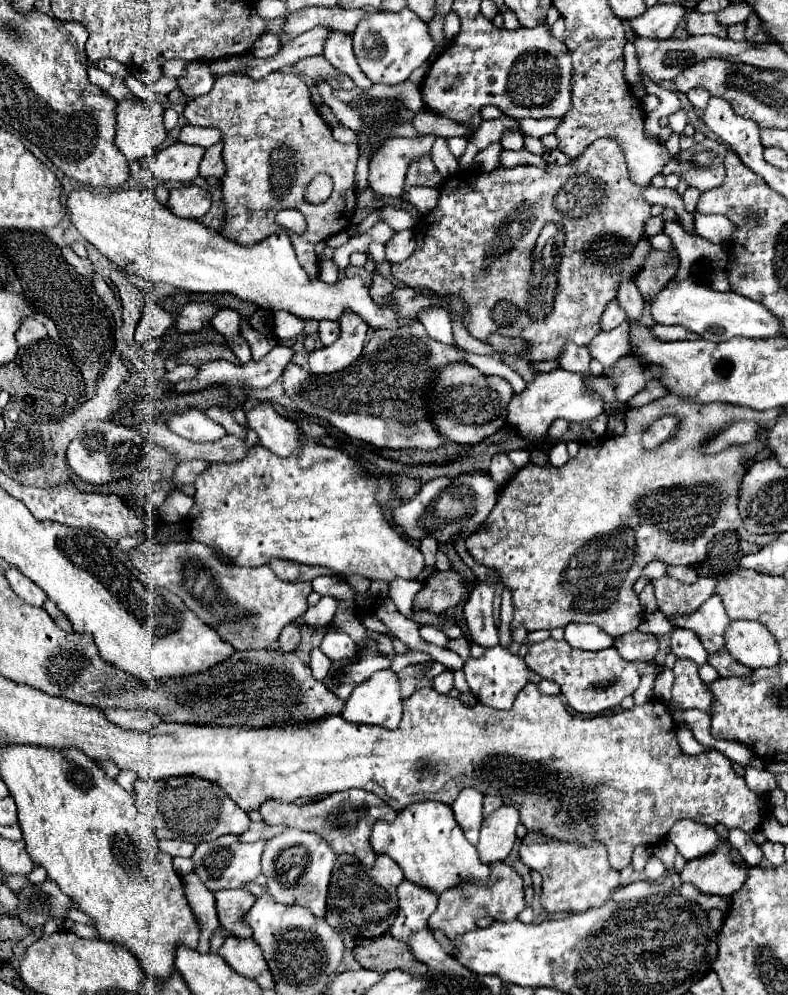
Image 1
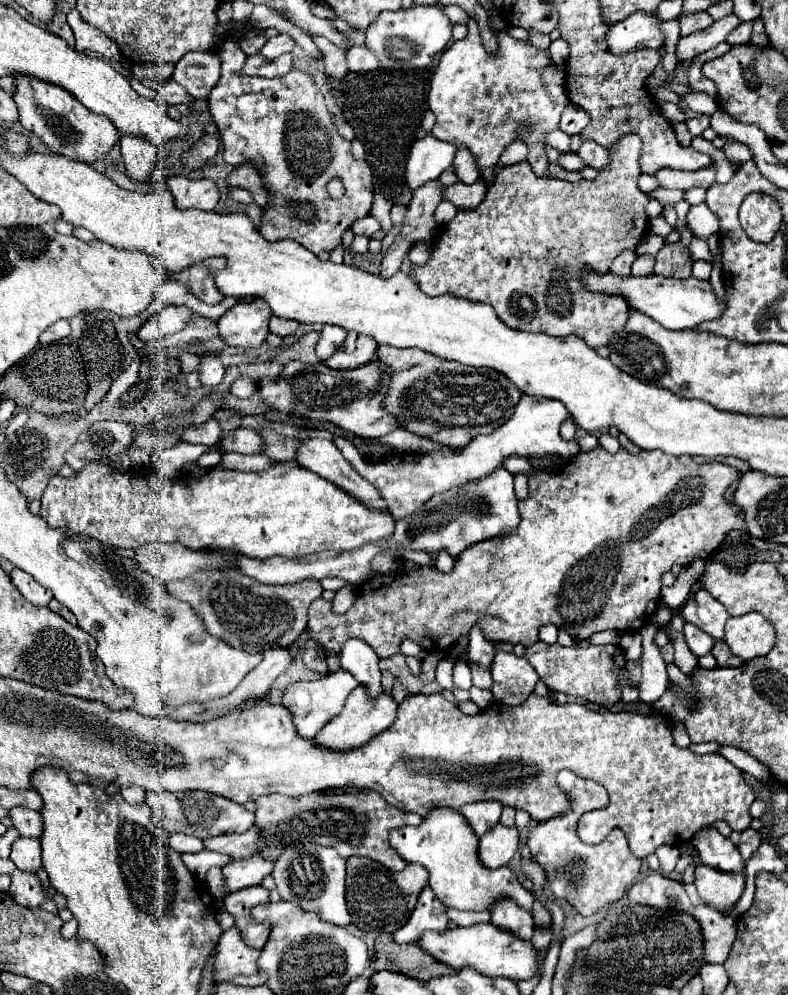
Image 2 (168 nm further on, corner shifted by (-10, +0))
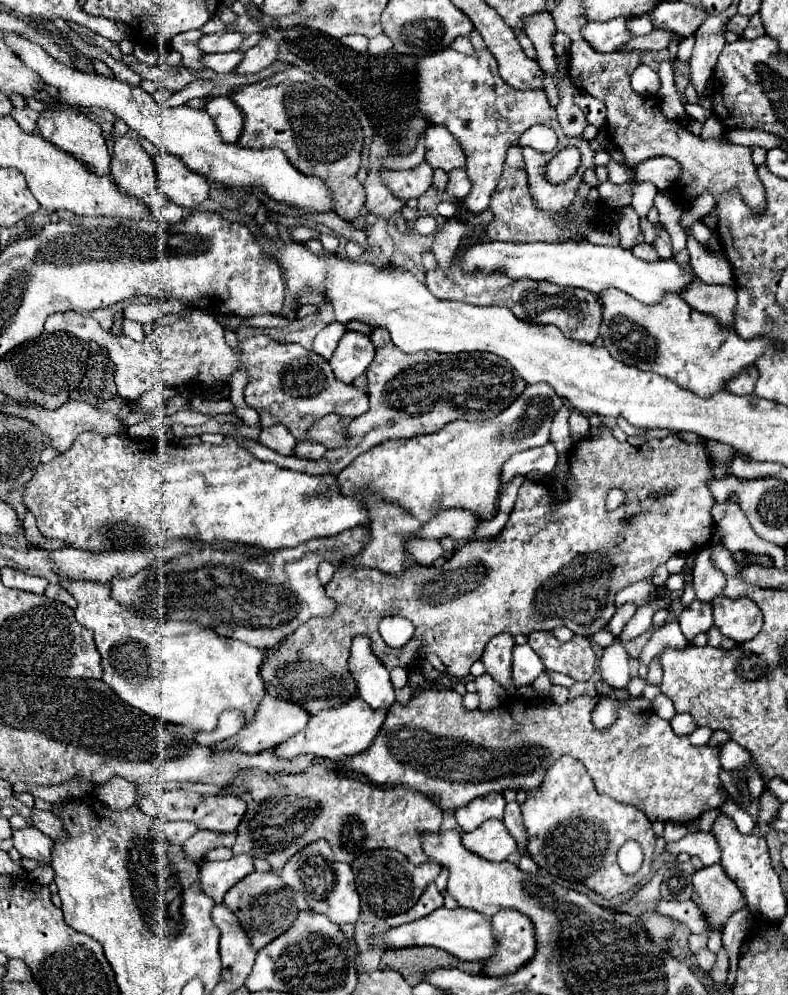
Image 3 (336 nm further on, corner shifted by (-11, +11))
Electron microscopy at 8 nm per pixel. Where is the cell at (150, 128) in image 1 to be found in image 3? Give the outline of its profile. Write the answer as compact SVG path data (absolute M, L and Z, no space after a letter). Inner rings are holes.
M121 136L121 138L117 138L117 142L115 142L115 156L113 156L113 160L111 160L111 176L113 176L113 180L117 182L117 186L119 186L123 192L141 198L141 200L149 206L153 218L155 218L163 228L169 228L171 224L181 222L181 218L185 218L187 210L181 208L181 206L177 206L177 204L173 204L173 202L157 188L153 158L143 150L143 146L139 144L139 140L135 140L135 138L131 138L131 136Z

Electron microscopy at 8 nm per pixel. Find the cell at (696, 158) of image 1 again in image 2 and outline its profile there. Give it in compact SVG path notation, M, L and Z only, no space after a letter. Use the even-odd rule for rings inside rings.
M708 167L708 171L676 171L676 169L660 169L656 171L656 181L666 189L680 189L686 191L690 187L704 187L708 189L714 183L714 167Z

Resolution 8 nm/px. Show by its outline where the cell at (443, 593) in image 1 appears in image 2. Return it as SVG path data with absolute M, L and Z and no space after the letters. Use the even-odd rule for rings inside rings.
M596 447L588 453L578 453L572 459L568 459L564 463L564 467L558 473L536 473L536 477L530 479L530 493L524 501L518 501L518 509L520 509L520 527L516 527L516 531L512 531L512 535L506 535L504 539L492 541L492 543L476 543L476 547L468 547L468 551L462 551L460 557L454 563L454 569L450 573L440 573L436 569L430 567L416 567L408 573L386 573L386 575L374 575L372 579L368 579L366 583L362 583L356 589L356 601L350 607L350 611L336 615L332 611L332 603L326 599L316 599L310 609L308 609L308 633L310 637L326 651L340 655L342 645L356 637L366 641L380 659L392 657L396 653L400 653L400 641L402 639L412 639L418 645L422 645L424 649L432 649L438 645L438 649L448 649L452 645L456 645L462 637L468 637L470 629L474 625L480 627L480 631L484 633L486 639L498 643L498 641L508 641L514 645L524 645L530 647L534 641L538 641L538 631L542 625L552 623L558 629L564 629L570 637L574 639L590 639L590 635L606 631L606 629L616 629L620 633L626 631L640 631L646 623L652 621L658 605L660 605L660 589L662 589L662 575L670 571L670 567L674 563L678 565L690 565L694 559L708 559L724 541L724 537L732 531L732 529L746 529L746 521L734 511L734 507L730 507L724 499L726 489L738 479L738 471L730 465L724 463L696 463L692 457L688 455L680 455L680 457L672 457L666 455L664 451L640 451L638 455L632 455L624 449L620 449L618 453L608 453L604 447Z

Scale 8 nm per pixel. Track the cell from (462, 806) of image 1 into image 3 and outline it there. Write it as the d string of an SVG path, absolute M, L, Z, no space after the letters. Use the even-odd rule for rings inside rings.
M491 792L489 796L479 796L477 800L471 800L469 804L461 806L455 810L457 824L461 826L463 832L475 830L481 822L489 818L503 818L503 808L505 808L505 798L499 792Z

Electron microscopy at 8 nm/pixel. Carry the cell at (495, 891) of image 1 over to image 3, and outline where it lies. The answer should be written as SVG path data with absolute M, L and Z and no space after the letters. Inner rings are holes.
M505 908L501 912L497 912L493 916L493 926L495 926L495 938L499 940L499 948L495 952L495 956L487 962L483 962L483 972L489 976L503 976L503 974L511 974L517 968L521 968L533 954L535 954L535 928L533 922L529 918L525 918L525 914Z

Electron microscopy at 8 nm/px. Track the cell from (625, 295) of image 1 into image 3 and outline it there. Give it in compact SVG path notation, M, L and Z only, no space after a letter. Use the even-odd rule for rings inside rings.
M635 244L633 250L631 250L637 258L645 260L645 262L655 262L659 256L657 256L657 250L653 248L653 244Z

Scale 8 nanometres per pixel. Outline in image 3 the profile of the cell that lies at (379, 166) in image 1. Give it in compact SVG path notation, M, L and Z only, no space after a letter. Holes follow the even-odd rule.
M429 124L425 130L425 162L431 168L443 168L451 172L465 166L465 152L447 128Z

